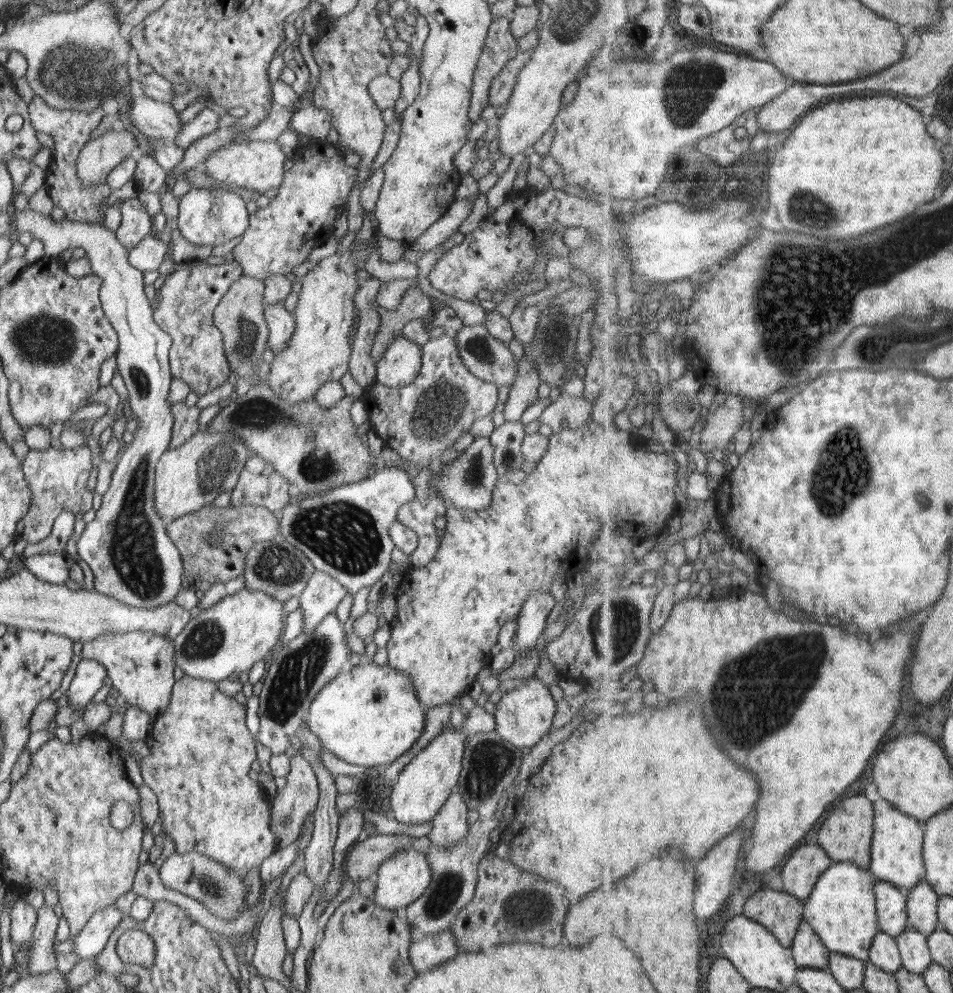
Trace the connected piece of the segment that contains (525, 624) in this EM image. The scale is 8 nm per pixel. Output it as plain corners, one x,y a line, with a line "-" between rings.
533,592
523,604
516,622
517,635
512,646
516,655
527,653
532,647
541,644
546,620
556,601
550,592

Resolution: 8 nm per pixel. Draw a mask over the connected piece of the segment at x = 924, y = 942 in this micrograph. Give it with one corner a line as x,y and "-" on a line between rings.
911,929
900,935
898,940
906,968
923,975
934,964
935,956
927,934

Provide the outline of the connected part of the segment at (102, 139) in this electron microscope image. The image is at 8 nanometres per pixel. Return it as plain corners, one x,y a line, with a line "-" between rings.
117,124
112,130
108,129
102,136
90,139
84,145
77,160
79,177
85,185
93,185
95,182
106,182
108,173
133,153
139,155
136,137
132,132

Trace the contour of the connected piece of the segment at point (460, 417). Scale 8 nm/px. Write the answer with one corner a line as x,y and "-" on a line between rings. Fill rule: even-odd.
445,333
438,338
429,339
421,351
421,366
415,380
406,386
384,387
377,382
370,388
366,400
369,426
383,440
384,446
396,450
400,458
413,473
419,470
430,472
435,476
445,468
440,456
452,450
455,442
468,433
473,422
478,418
492,414
498,400
498,387
494,383
482,381
472,375
464,366
459,355
455,337

